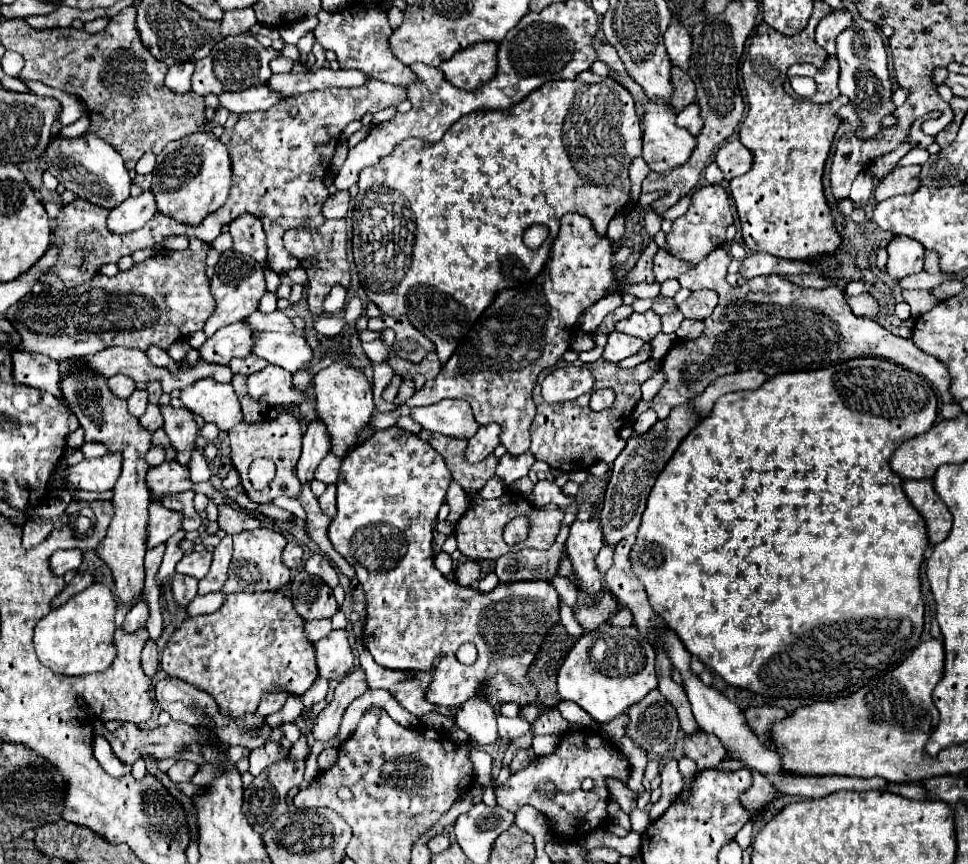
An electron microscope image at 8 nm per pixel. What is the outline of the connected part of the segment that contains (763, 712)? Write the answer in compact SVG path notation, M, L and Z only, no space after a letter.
M757 706L747 707L743 709L743 715L747 719L747 727L763 741L765 735L767 735L767 729L771 723L775 721L781 721L787 717L787 711L785 709L779 709L775 706Z

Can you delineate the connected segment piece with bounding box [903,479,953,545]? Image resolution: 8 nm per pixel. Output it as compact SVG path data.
M923 479L923 481L903 481L903 491L913 503L913 507L925 517L927 529L929 529L929 541L931 545L943 541L949 535L951 529L951 513L947 505L939 499L933 487L933 479Z

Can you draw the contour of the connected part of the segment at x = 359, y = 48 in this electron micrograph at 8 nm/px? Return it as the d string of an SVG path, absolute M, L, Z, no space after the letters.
M351 1L339 11L321 11L319 25L315 27L313 35L323 45L323 49L337 55L341 69L359 69L367 77L381 79L393 85L411 85L417 81L415 73L387 49L391 25L387 19L387 9L381 3L363 5L363 1Z

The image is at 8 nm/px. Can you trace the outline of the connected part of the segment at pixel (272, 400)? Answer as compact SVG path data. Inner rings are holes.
M277 365L251 373L247 377L247 393L253 401L267 405L299 405L303 401L303 393L291 387L291 373Z

